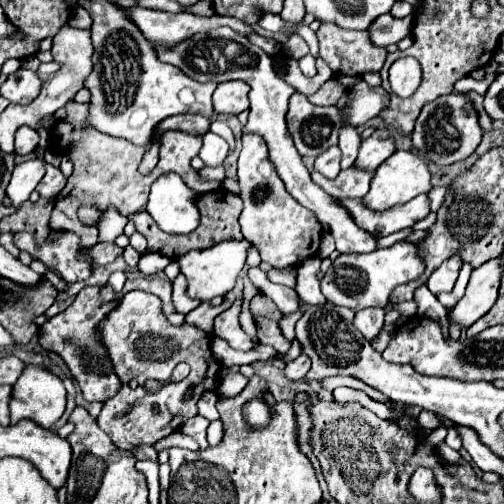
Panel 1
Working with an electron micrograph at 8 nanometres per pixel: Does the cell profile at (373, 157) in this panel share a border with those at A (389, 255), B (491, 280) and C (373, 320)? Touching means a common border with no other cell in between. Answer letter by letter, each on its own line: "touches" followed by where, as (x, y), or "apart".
A: apart
B: apart
C: apart

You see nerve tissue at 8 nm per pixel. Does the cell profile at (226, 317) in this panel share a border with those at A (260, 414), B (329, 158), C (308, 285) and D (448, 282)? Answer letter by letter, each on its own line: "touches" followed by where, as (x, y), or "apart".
A: apart
B: apart
C: apart
D: apart

